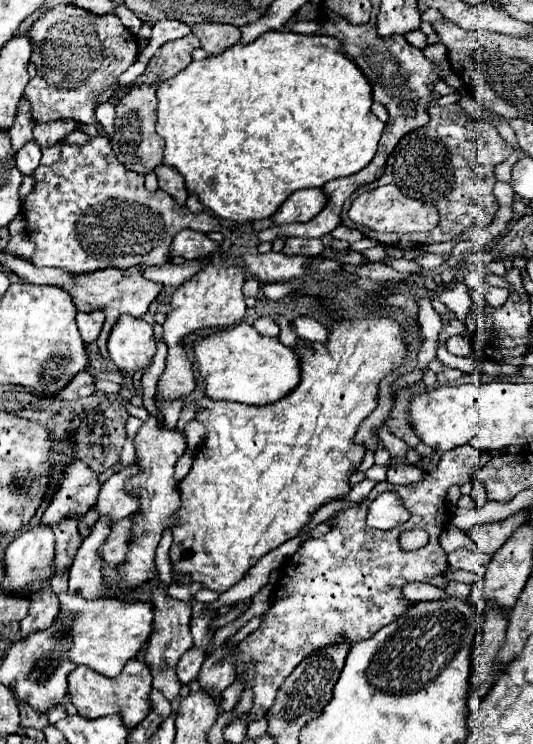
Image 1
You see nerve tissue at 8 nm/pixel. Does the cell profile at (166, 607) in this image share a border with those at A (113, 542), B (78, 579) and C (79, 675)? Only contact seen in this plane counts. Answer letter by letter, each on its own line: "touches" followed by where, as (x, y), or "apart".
A: apart
B: apart
C: touches (150, 672)

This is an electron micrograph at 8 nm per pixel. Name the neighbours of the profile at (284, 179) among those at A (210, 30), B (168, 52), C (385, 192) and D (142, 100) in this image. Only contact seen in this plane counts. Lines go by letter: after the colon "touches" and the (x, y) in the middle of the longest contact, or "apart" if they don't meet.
A: touches (224, 51)
B: touches (175, 74)
C: apart
D: touches (155, 125)

